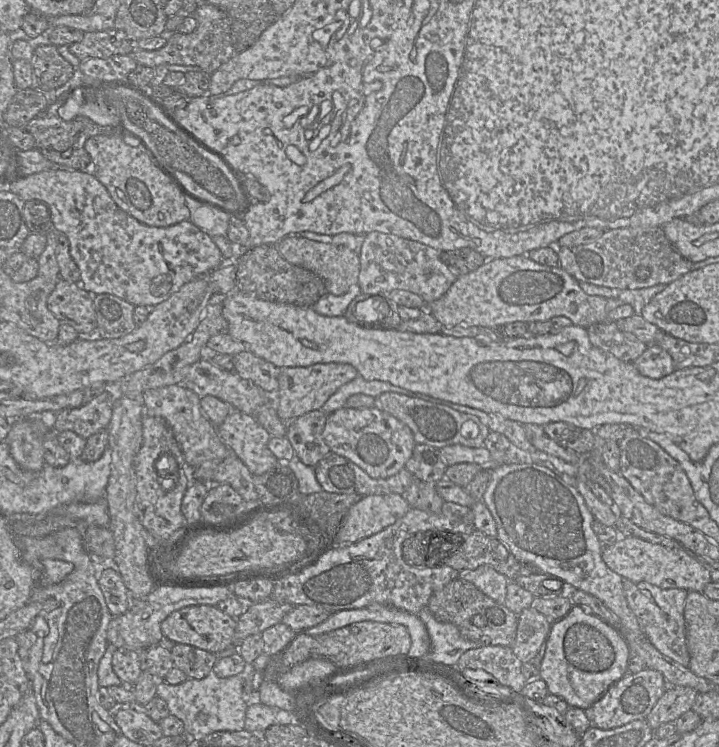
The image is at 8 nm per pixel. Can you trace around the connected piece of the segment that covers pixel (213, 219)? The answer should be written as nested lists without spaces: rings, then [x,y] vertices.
[[[186,194],[184,196],[190,210],[189,221],[210,237],[227,236],[230,213],[204,205]]]

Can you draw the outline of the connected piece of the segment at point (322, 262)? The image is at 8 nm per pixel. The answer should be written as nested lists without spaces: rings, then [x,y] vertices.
[[[289,235],[279,241],[278,250],[291,264],[308,269],[320,276],[325,282],[326,290],[331,294],[343,295],[352,285],[358,283],[359,255],[346,246],[313,241],[299,235]]]

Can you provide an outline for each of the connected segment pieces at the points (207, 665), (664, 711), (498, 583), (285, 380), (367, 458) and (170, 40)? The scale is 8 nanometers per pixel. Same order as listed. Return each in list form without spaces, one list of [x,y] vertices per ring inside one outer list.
[[[175,644],[170,653],[174,666],[193,679],[209,675],[217,660],[214,653],[187,644]]]
[[[670,686],[658,699],[645,718],[653,731],[662,724],[675,722],[683,713],[692,709],[698,692],[690,687]]]
[[[482,565],[475,570],[460,571],[458,578],[472,583],[482,593],[504,605],[510,580],[492,566]]]
[[[321,363],[308,367],[279,367],[278,390],[273,397],[277,415],[284,422],[314,410],[320,410],[325,402],[344,384],[353,380],[358,371],[350,364]]]
[[[342,407],[329,414],[323,438],[331,452],[343,456],[372,478],[384,479],[405,468],[416,445],[411,429],[400,420],[376,407]]]
[[[202,3],[192,16],[197,20],[197,28],[189,33],[179,32],[167,34],[166,45],[159,50],[142,50],[135,48],[130,56],[138,65],[156,68],[160,65],[197,66],[201,71],[211,75],[234,54],[232,45],[231,21],[228,15],[219,8]]]

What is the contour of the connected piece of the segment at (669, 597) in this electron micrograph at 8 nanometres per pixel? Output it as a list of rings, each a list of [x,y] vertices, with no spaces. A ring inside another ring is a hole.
[[[623,579],[622,587],[628,606],[649,642],[660,653],[688,668],[690,655],[686,644],[684,619],[685,599],[688,592],[679,588],[662,589],[648,582],[633,583],[627,579]]]

